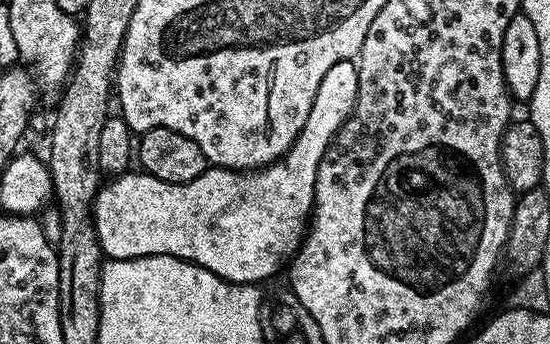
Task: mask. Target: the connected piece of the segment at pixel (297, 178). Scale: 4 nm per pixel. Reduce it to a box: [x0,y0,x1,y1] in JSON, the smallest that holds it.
[93,59,358,284]

